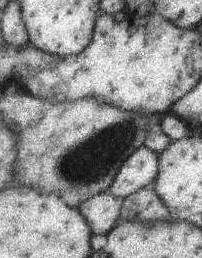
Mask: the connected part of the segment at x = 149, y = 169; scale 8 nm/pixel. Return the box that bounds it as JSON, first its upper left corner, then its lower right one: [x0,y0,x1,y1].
[108,146,159,198]

